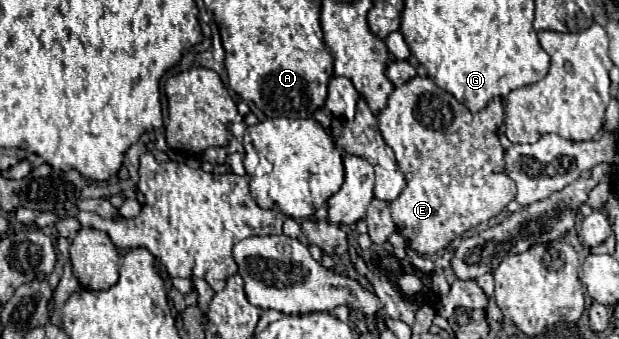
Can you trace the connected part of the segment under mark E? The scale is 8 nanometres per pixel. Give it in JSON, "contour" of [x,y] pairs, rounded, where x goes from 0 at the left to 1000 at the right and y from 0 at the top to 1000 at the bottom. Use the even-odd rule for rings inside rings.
{"contour":[[[672,224],[630,277],[627,313],[611,336],[611,378],[620,419],[640,448],[640,478],[656,519],[656,560],[630,602],[630,619],[643,684],[666,737],[675,749],[704,749],[753,678],[808,631],[830,590],[834,543],[814,513],[814,437],[805,413],[811,360],[814,313],[808,289],[795,289],[775,330],[759,330],[691,224]]]}

